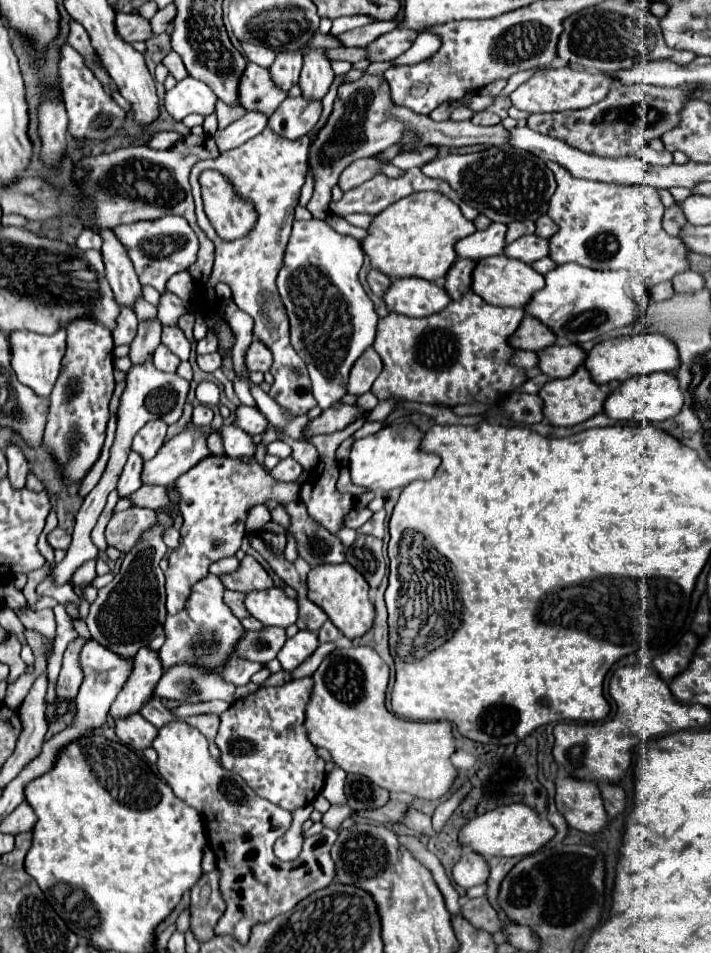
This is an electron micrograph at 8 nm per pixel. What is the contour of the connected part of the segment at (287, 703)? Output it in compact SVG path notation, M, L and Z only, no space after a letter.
M302 677L302 679L292 679L278 687L262 687L252 695L236 699L220 715L220 727L214 739L214 743L220 749L220 763L224 765L224 769L240 775L248 783L248 787L252 787L260 797L268 799L270 803L286 811L294 811L298 807L312 803L324 785L326 763L322 757L318 757L316 747L308 741L304 729L304 709L312 693L312 687L314 687L312 677Z

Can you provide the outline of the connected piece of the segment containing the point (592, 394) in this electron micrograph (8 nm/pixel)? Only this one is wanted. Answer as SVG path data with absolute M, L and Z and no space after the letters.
M582 365L582 367L578 367L578 371L572 377L548 381L540 389L538 395L544 399L544 417L548 419L550 425L554 425L554 427L572 427L572 425L578 425L578 423L602 413L604 401L618 387L620 387L620 383L606 383L606 385L594 383L588 369Z

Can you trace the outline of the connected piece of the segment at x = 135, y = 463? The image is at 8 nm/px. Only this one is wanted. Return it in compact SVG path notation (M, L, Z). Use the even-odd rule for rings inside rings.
M130 451L130 457L128 457L128 461L126 461L126 465L124 465L122 477L120 477L118 487L116 487L118 493L120 493L120 497L130 495L130 493L134 493L136 489L142 487L142 481L140 481L142 463L144 463L142 457L140 457L136 451Z

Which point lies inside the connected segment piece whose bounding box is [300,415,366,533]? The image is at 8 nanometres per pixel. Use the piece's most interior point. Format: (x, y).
(325, 504)

